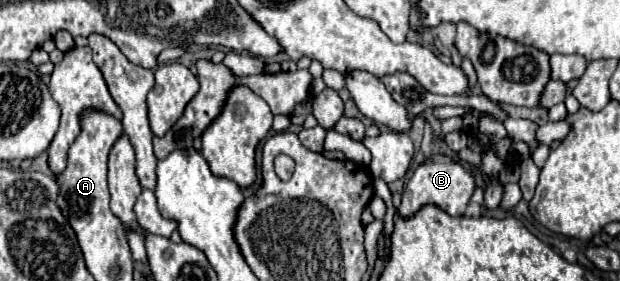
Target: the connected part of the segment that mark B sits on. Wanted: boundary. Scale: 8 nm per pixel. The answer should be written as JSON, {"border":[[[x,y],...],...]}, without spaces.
{"border":[[[430,155],[424,159],[424,163],[414,171],[414,175],[410,177],[408,185],[402,191],[402,203],[398,207],[398,213],[404,217],[414,215],[422,205],[434,203],[440,209],[444,209],[448,215],[456,217],[456,215],[464,215],[466,205],[474,193],[474,175],[470,169],[466,169],[458,159],[452,159],[448,155]]]}

